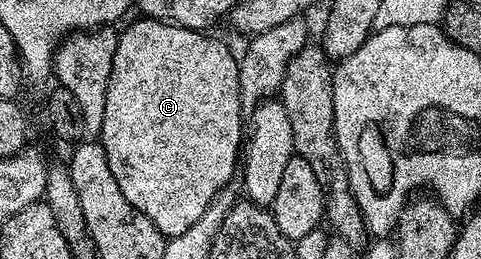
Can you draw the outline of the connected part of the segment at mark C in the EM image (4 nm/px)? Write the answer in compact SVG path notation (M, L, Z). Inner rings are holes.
M141 19L130 25L118 38L118 50L114 56L114 76L110 79L110 90L106 100L106 114L100 134L100 144L106 153L108 167L112 167L112 175L116 183L120 183L120 191L124 191L124 199L136 207L161 231L163 237L174 238L188 231L197 223L202 215L215 204L214 196L234 177L234 168L238 165L238 148L242 145L242 101L244 94L241 85L239 58L222 41L214 37L206 37L205 32L197 29L185 29L179 25L169 25L166 21Z

